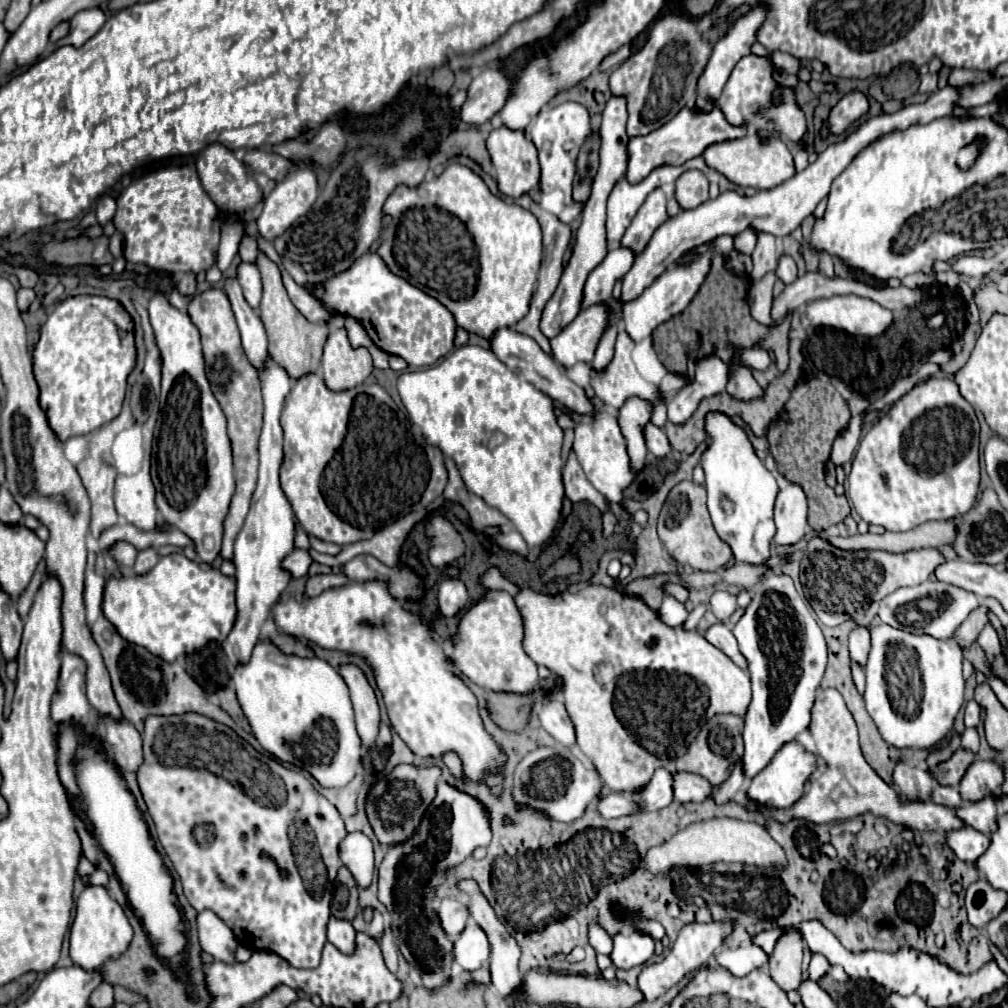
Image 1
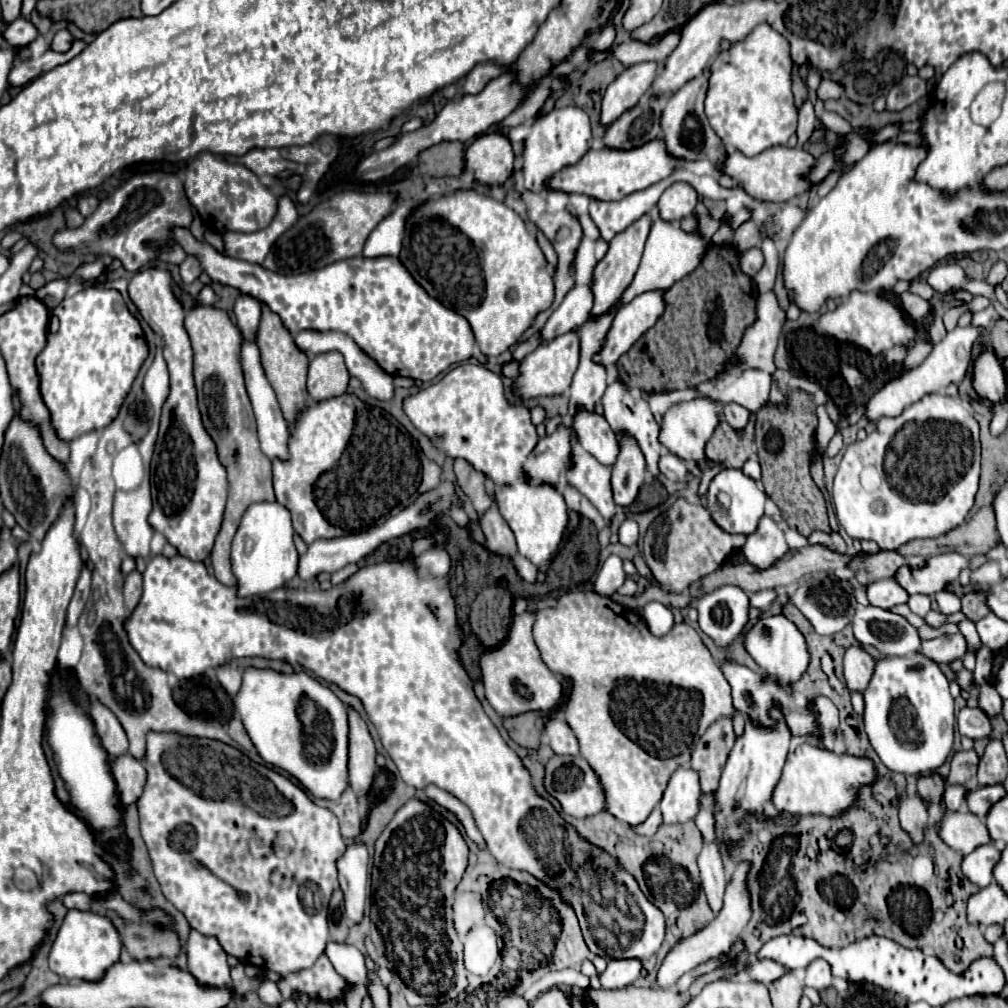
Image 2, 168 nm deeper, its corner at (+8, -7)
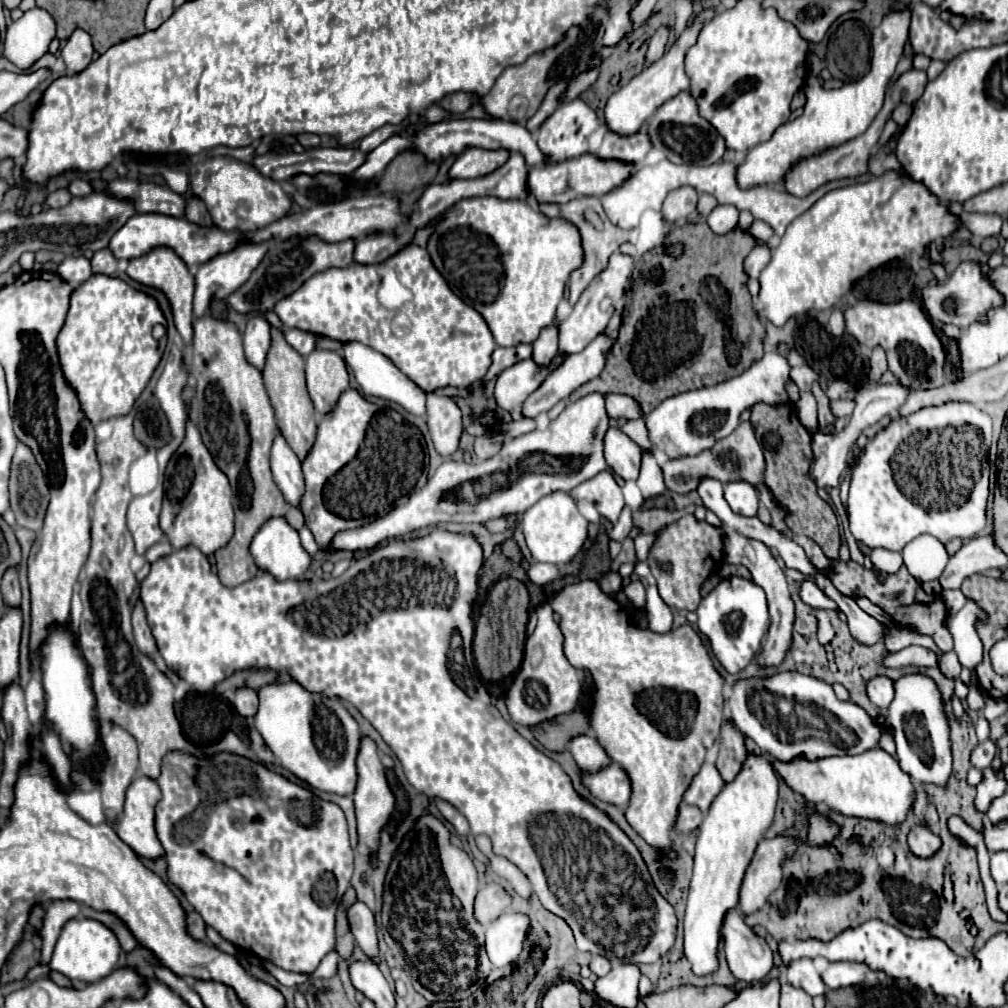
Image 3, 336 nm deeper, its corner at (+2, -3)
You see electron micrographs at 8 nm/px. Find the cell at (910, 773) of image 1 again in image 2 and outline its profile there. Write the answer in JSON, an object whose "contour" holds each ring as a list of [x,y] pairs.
{"contour":[[[903,795],[901,797],[899,821],[901,821],[901,827],[911,835],[913,843],[921,843],[923,841],[927,819],[929,819],[927,807],[925,807],[925,803],[923,803],[923,799],[919,795],[915,795],[915,797]]]}

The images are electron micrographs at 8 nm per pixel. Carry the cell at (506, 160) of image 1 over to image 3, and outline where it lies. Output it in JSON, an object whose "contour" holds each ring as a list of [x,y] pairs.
{"contour":[[[469,147],[465,149],[459,159],[453,163],[449,177],[451,179],[473,179],[493,173],[497,167],[505,165],[509,159],[509,151],[505,149],[481,149]]]}

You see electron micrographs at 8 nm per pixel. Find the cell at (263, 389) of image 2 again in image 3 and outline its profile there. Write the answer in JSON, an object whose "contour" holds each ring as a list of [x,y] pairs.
{"contour":[[[277,431],[273,439],[273,447],[271,447],[271,471],[285,499],[289,499],[291,505],[297,505],[303,491],[301,461],[295,455],[295,451],[289,447],[289,443],[285,441],[281,431]]]}

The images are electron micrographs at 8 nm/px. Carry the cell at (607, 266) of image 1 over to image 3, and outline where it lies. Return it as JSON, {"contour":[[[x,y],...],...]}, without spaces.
{"contour":[[[553,323],[549,327],[543,327],[537,341],[533,343],[533,359],[539,365],[549,365],[557,351],[559,351],[559,325]]]}

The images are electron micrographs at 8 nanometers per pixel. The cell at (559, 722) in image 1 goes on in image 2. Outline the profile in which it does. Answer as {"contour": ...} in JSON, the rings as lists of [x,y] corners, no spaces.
{"contour":[[[555,717],[549,719],[545,727],[545,735],[549,737],[549,745],[557,755],[579,755],[577,737],[565,721],[559,721]]]}

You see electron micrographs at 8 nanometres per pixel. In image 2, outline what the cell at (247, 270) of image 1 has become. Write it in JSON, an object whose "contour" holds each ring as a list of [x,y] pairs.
{"contour":[[[241,295],[235,303],[235,315],[243,339],[255,341],[255,331],[259,329],[259,319],[261,319],[261,305],[253,297]]]}

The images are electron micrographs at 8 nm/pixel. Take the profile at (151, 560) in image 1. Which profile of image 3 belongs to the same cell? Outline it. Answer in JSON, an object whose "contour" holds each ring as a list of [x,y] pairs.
{"contour":[[[137,599],[135,607],[133,607],[133,635],[137,639],[137,645],[141,647],[141,651],[145,651],[147,655],[155,655],[157,647],[153,643],[153,635],[149,631],[147,619],[145,619],[145,609],[141,599]]]}

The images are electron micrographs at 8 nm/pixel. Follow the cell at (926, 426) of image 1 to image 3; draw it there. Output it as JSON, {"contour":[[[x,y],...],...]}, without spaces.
{"contour":[[[949,401],[937,407],[923,407],[905,417],[893,417],[867,441],[851,477],[847,497],[847,519],[853,537],[867,547],[901,551],[915,537],[929,533],[941,543],[953,537],[969,539],[985,527],[989,497],[989,445],[991,417],[971,403]]]}

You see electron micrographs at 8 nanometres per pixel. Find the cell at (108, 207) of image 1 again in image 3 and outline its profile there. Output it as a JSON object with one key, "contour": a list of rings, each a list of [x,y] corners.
{"contour":[[[77,179],[77,181],[73,181],[73,183],[69,185],[69,191],[71,191],[73,197],[87,197],[87,195],[93,193],[93,187],[91,187],[87,181]]]}

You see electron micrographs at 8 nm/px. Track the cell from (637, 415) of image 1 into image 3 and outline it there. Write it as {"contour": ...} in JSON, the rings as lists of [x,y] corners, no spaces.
{"contour":[[[623,507],[621,517],[619,517],[619,521],[615,523],[615,527],[611,529],[609,537],[615,539],[615,541],[623,541],[623,539],[629,535],[631,527],[633,527],[633,525],[631,525],[631,507]]]}

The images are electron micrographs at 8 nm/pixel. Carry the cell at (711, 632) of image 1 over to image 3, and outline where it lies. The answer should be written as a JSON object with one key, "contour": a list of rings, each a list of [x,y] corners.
{"contour":[[[785,671],[775,673],[771,677],[749,677],[749,679],[737,679],[731,687],[731,695],[727,699],[729,715],[733,723],[751,737],[759,749],[769,753],[771,757],[779,761],[789,761],[797,755],[809,755],[809,759],[821,759],[831,755],[857,755],[867,749],[873,749],[879,741],[879,727],[871,723],[869,715],[851,701],[839,701],[831,689],[821,679]]]}

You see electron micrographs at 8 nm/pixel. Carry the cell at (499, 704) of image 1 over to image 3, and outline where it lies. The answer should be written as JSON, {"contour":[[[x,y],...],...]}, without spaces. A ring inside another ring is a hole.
{"contour":[[[575,709],[565,715],[557,715],[553,719],[543,721],[535,727],[531,727],[535,739],[549,751],[563,751],[573,735],[581,735],[587,731],[589,719],[583,709]],[[565,733],[565,737],[563,737]],[[549,737],[549,739],[547,739]]]}

